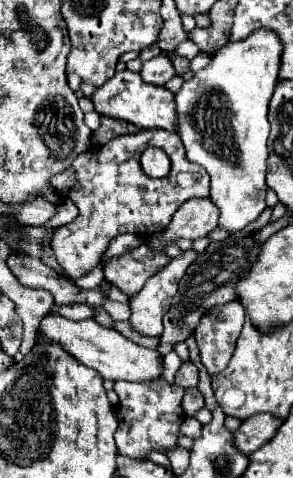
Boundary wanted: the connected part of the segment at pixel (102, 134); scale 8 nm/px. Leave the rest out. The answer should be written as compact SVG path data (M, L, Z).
M101 116L101 126L99 126L97 132L93 132L93 138L95 138L95 144L101 146L101 144L107 144L107 142L109 142L111 138L115 138L115 136L135 134L135 132L139 132L139 130L141 130L141 128L135 126L135 124Z

